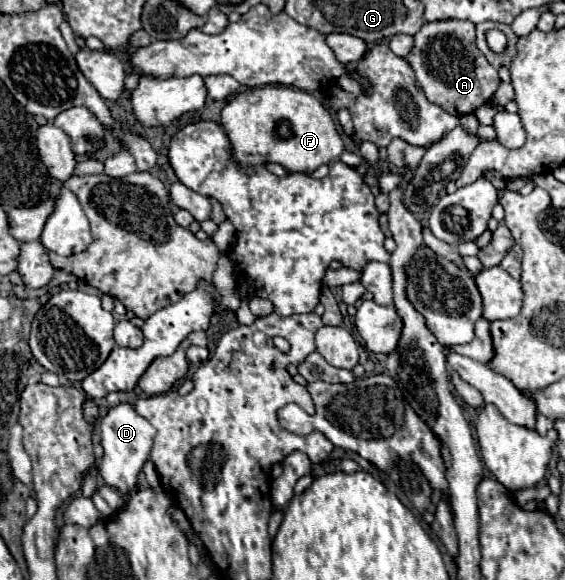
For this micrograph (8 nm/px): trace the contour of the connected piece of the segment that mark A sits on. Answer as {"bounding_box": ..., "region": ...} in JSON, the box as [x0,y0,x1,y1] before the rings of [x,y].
{"bounding_box":[407,20,501,116],"region":[[[441,20],[441,22],[427,22],[425,26],[421,26],[421,30],[415,34],[415,46],[409,52],[407,60],[413,66],[417,74],[417,82],[425,90],[427,100],[439,104],[441,108],[445,108],[455,116],[465,116],[477,110],[493,96],[493,92],[501,82],[497,70],[487,62],[487,58],[475,44],[475,24],[465,20]]]}

